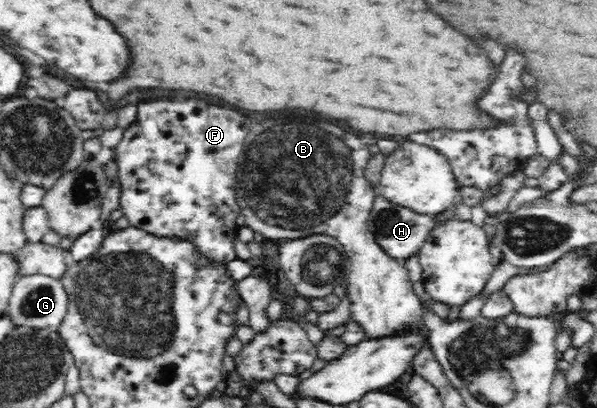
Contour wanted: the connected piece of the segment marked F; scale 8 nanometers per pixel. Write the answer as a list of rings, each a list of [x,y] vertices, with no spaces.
[[[156,99],[138,103],[137,117],[125,131],[115,148],[118,164],[117,182],[120,188],[120,205],[131,227],[157,237],[179,238],[198,250],[212,264],[226,264],[237,259],[234,241],[239,226],[236,217],[242,213],[237,204],[236,171],[238,157],[246,142],[252,123],[236,109],[210,105],[200,99]]]

